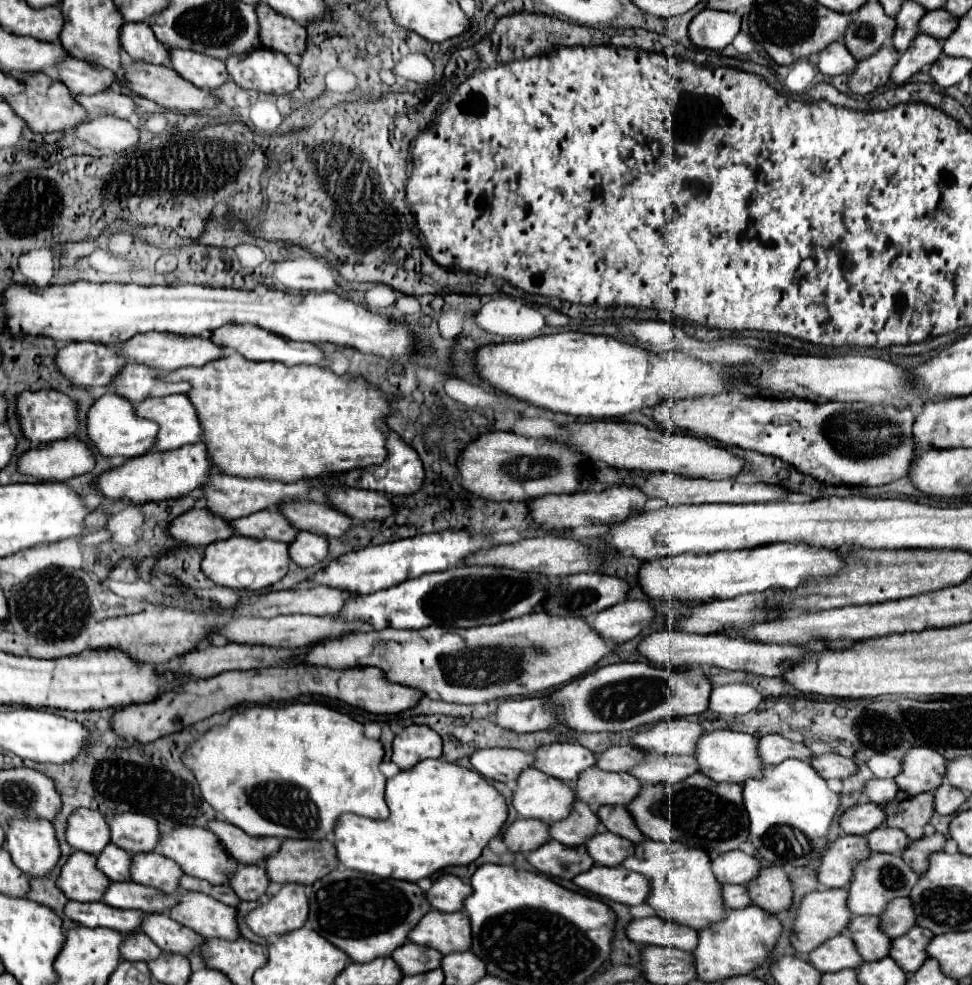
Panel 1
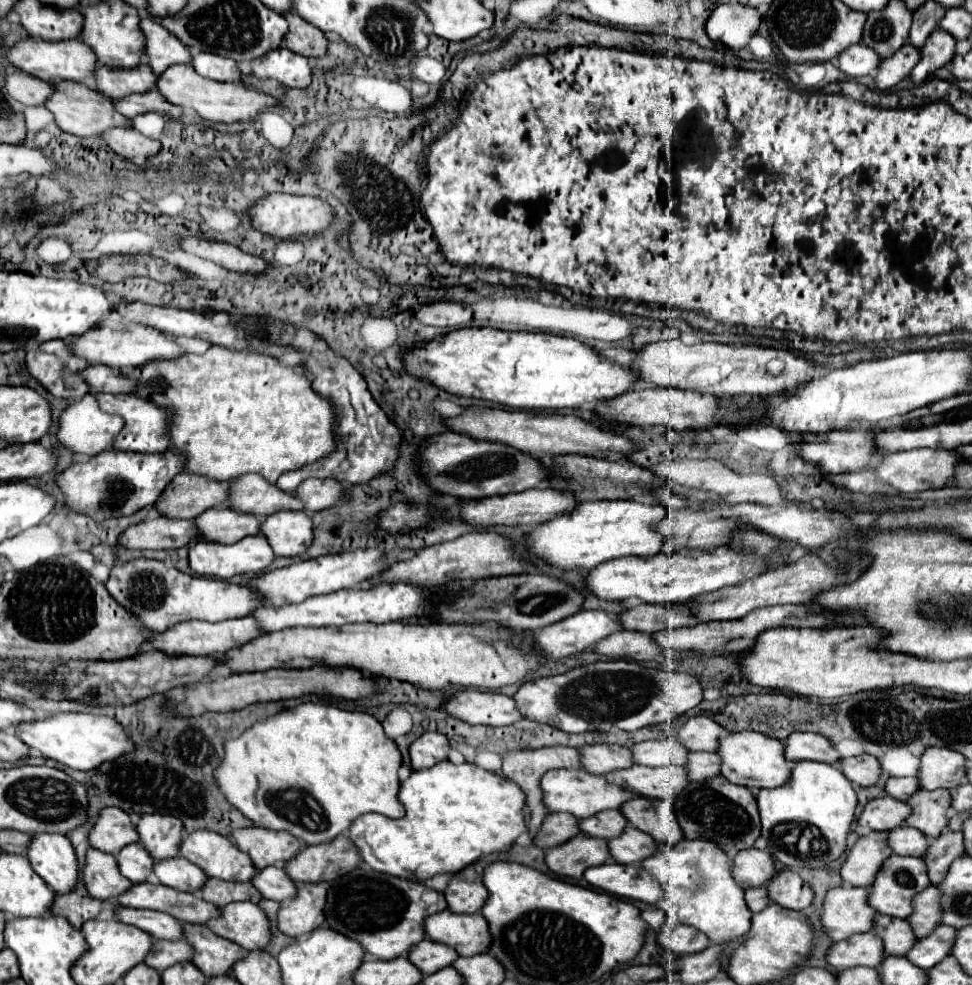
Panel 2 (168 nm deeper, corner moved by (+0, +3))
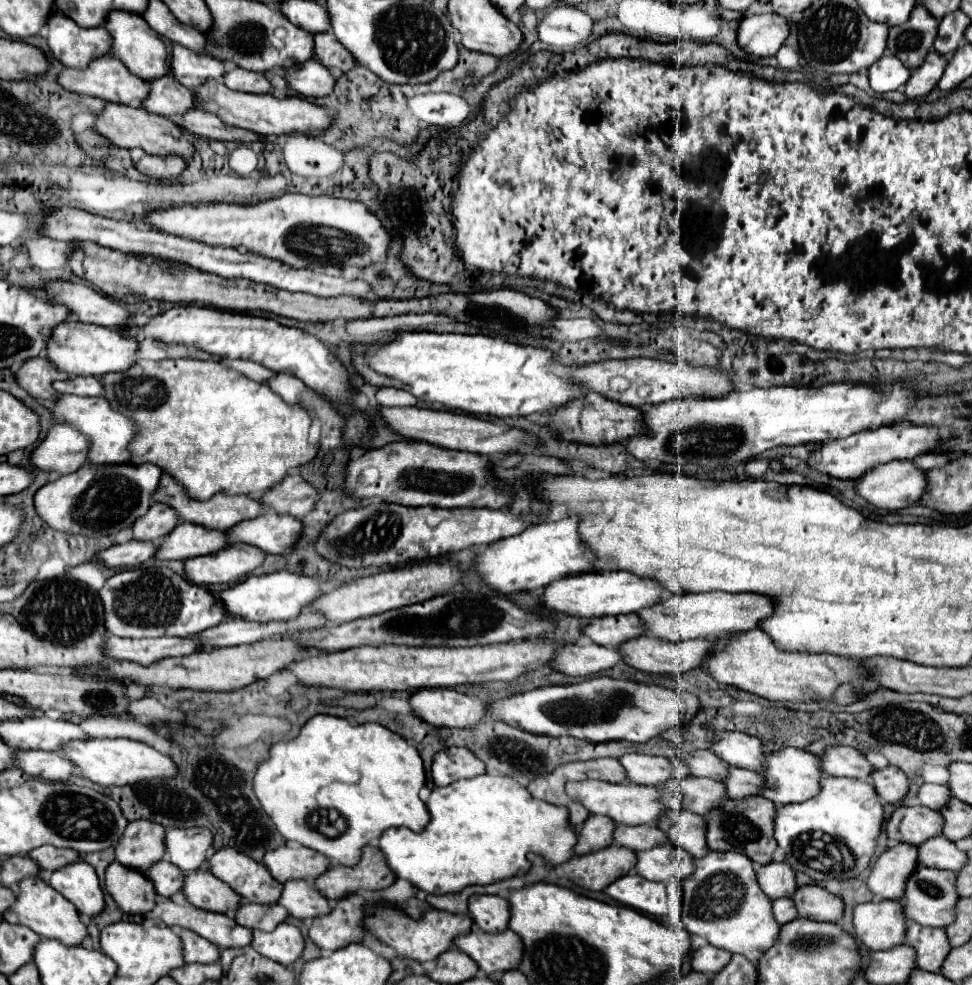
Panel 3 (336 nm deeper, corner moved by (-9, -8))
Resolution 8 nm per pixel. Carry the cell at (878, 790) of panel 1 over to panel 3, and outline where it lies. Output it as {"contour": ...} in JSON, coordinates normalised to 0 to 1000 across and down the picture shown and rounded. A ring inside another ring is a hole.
{"contour":[[[951,796],[944,804],[944,812],[959,822],[971,820],[971,816],[975,816],[977,810],[979,806],[975,804],[975,798],[969,798],[969,796]]]}

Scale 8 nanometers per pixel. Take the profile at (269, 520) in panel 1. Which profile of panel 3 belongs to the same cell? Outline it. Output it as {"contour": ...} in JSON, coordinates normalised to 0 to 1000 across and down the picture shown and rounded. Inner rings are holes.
{"contour":[[[185,530],[163,554],[160,569],[191,569],[200,564],[220,562],[235,550],[226,538],[216,538],[195,530]]]}

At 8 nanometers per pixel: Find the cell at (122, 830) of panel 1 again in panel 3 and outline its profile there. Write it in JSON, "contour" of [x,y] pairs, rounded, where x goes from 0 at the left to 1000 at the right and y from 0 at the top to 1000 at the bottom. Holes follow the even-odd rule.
{"contour":[[[173,841],[171,843],[171,867],[177,877],[187,885],[206,881],[218,859],[218,845],[214,841]]]}

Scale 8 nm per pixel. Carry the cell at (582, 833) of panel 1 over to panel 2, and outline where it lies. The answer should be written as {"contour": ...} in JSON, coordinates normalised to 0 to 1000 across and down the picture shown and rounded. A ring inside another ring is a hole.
{"contour":[[[629,821],[629,823],[612,825],[604,831],[596,831],[594,838],[600,848],[614,850],[614,852],[629,852],[629,850],[635,850],[643,842],[645,834],[635,821]]]}

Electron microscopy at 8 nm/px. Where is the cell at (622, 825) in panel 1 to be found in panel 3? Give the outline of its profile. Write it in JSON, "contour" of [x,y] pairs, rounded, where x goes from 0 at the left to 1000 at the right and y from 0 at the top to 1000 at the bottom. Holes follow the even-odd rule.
{"contour":[[[685,824],[677,839],[689,849],[691,855],[702,859],[706,865],[710,865],[714,871],[724,871],[730,861],[726,857],[726,841],[724,841],[724,828],[714,824]]]}

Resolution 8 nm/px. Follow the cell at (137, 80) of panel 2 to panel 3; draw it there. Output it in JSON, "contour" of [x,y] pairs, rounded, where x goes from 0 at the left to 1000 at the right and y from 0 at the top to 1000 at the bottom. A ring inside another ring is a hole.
{"contour":[[[177,75],[154,83],[154,97],[146,104],[152,114],[167,118],[187,118],[202,110],[202,95],[187,87]]]}

